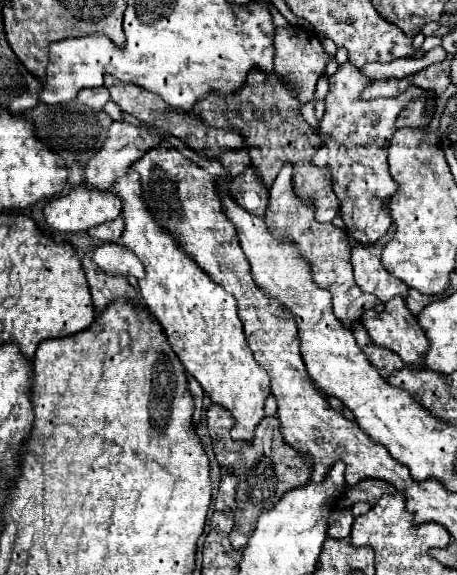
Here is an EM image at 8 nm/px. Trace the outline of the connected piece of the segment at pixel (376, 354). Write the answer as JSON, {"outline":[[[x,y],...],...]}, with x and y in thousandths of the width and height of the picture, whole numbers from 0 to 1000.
{"outline":[[[818,595],[801,598],[796,612],[801,612],[805,626],[810,626],[810,630],[818,630],[818,637],[832,643],[832,650],[836,650],[840,657],[845,657],[845,654],[853,654],[853,647],[875,643],[875,640],[884,640],[884,637],[888,637],[871,616],[849,612],[845,605],[827,605],[827,602],[818,602]]]}

